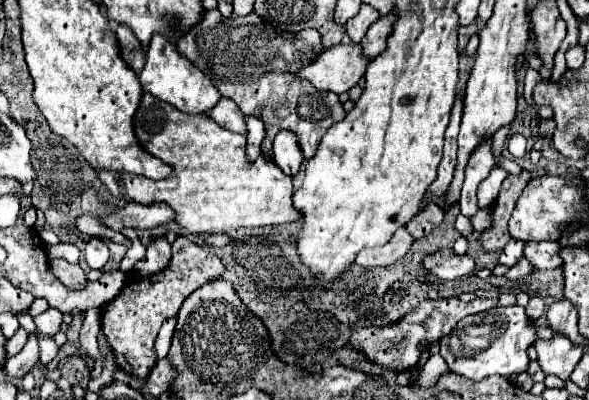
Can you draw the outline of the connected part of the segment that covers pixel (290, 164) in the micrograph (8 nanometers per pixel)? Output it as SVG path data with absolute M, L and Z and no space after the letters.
M279 132L275 142L273 142L273 162L289 176L297 176L301 162L303 162L303 154L299 150L297 138L291 132Z

